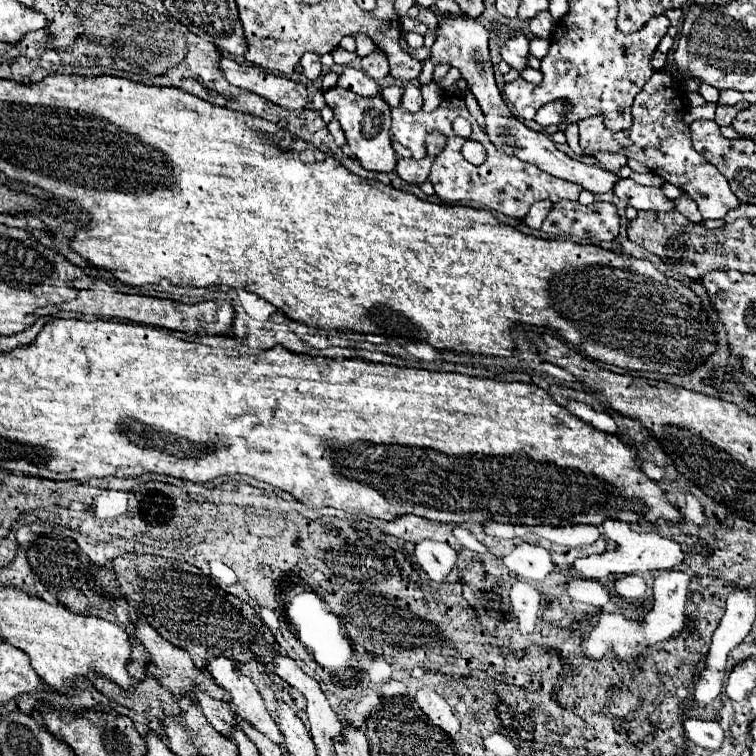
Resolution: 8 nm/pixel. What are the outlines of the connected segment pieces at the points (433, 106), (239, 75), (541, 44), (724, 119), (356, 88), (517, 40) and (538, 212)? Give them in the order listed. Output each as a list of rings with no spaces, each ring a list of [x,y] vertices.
[[[429,83],[426,86],[421,86],[421,93],[424,99],[423,110],[427,112],[435,111],[443,102],[444,90],[435,83]]]
[[[227,56],[219,58],[219,68],[229,84],[255,92],[285,110],[301,110],[307,104],[307,90],[281,74],[261,70],[251,64],[239,64]]]
[[[535,38],[535,40],[531,40],[531,54],[533,54],[535,58],[539,58],[539,60],[549,52],[549,48],[551,48],[551,42],[545,40],[545,38]]]
[[[739,102],[739,104],[735,104],[735,106],[723,106],[723,104],[719,104],[717,106],[717,114],[715,114],[715,122],[719,124],[719,126],[729,126],[731,122],[733,122],[733,118],[741,112],[741,110],[745,110],[749,106],[749,102]]]
[[[353,66],[345,68],[345,72],[339,76],[339,84],[351,92],[357,92],[359,96],[373,96],[381,92],[375,80],[371,80],[363,70],[357,70]]]
[[[515,34],[501,46],[501,56],[513,70],[523,72],[529,58],[529,40],[523,34]]]
[[[539,200],[539,202],[535,202],[531,208],[529,208],[529,212],[527,212],[527,216],[521,220],[525,226],[529,226],[529,228],[533,228],[533,230],[539,230],[541,228],[541,222],[545,220],[545,216],[547,216],[547,212],[551,210],[551,202],[549,200]]]

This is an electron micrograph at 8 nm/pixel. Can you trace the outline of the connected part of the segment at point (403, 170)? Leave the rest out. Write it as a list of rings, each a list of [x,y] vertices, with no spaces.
[[[427,156],[425,160],[399,160],[397,162],[397,174],[401,180],[409,182],[409,184],[421,184],[429,178],[431,166],[433,166],[433,156]]]

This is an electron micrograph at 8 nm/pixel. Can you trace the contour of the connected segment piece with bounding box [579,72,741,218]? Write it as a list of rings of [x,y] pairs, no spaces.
[[[655,72],[633,102],[633,126],[629,130],[611,132],[605,128],[602,115],[593,116],[579,122],[579,142],[587,154],[591,154],[593,150],[621,152],[627,158],[639,160],[663,180],[691,194],[703,218],[723,218],[729,210],[739,208],[741,202],[731,192],[727,178],[723,174],[717,174],[717,168],[711,162],[705,162],[705,158],[701,158],[701,154],[693,150],[689,128],[683,124],[683,114],[687,112],[685,104],[687,96],[683,84],[663,72]]]

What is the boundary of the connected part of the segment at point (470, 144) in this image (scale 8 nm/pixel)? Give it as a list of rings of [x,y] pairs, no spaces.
[[[468,140],[463,145],[461,153],[471,164],[481,164],[485,160],[485,148],[477,141]]]

